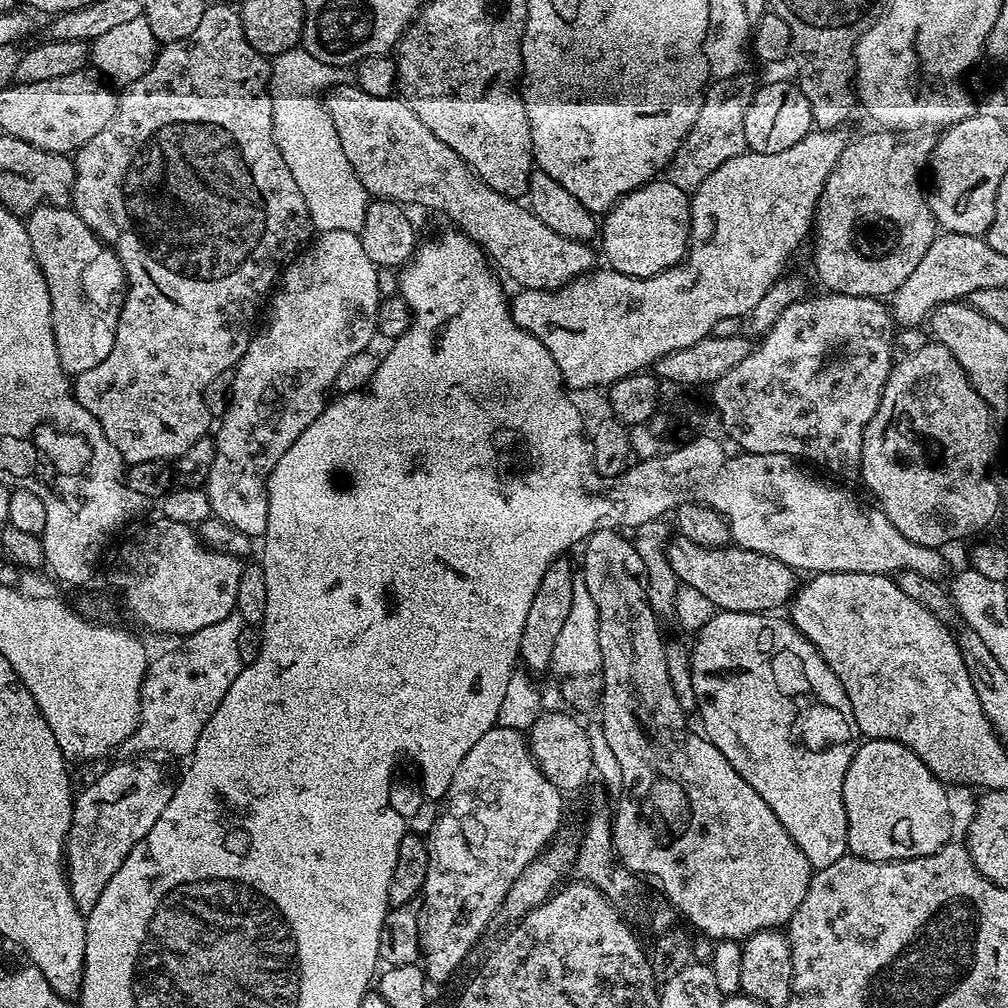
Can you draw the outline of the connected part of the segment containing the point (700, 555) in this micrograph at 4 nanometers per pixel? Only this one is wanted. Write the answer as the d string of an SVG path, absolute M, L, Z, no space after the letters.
M675 535L665 549L667 560L680 584L688 584L698 594L710 598L713 609L722 612L771 613L787 605L798 587L795 569L772 555L750 551L730 544L723 548L705 548L682 535Z

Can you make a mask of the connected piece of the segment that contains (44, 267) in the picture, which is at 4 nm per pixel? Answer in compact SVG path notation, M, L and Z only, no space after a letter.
M51 202L41 204L26 217L30 246L50 290L54 346L58 346L60 368L69 377L94 370L110 350L120 317L121 293L125 291L124 271L111 248L78 218L71 207Z

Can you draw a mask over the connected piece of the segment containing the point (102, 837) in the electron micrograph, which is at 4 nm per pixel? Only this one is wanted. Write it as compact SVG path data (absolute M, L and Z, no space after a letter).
M124 758L121 764L116 764L113 768L108 768L84 793L75 797L72 806L72 821L70 822L70 830L68 831L68 839L64 841L64 859L66 861L66 875L68 877L68 885L70 886L70 894L78 910L85 914L91 912L92 908L98 902L98 898L102 898L102 890L106 890L106 882L110 882L110 878L114 878L114 874L118 874L118 866L122 866L122 862L126 862L126 858L130 854L130 850L134 850L134 846L138 842L142 842L146 838L146 834L150 830L150 826L154 826L154 822L158 822L158 818L162 814L162 810L166 810L166 802L170 802L172 797L172 789L174 787L173 777L168 777L168 772L159 764L156 758Z

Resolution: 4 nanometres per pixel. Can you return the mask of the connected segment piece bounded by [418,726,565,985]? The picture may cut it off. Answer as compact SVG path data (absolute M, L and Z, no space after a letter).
M499 726L491 728L486 734L482 734L482 738L478 738L478 742L474 742L474 746L466 753L466 758L462 758L462 766L458 766L452 784L448 788L448 794L442 801L442 811L436 817L433 828L426 835L429 865L426 866L426 882L422 893L424 905L419 905L418 908L420 914L418 930L420 931L420 954L424 975L428 977L433 985L450 979L459 970L460 963L471 954L472 947L476 943L481 943L484 932L487 930L487 924L502 906L503 900L515 880L526 870L526 866L530 866L537 856L557 839L556 831L559 830L560 819L564 816L564 800L565 797L562 793L548 781L546 774L542 774L542 770L532 759L532 751L528 748L528 741L523 731Z

